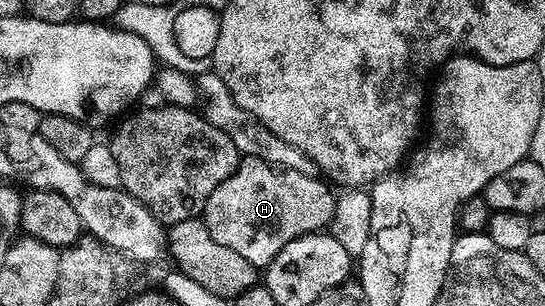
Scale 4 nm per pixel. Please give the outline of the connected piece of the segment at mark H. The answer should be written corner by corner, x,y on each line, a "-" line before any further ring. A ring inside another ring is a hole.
248,155
239,158
238,167
232,177
228,177
228,181
220,181
220,185
212,189
212,197
208,197
200,218
218,244
240,253
240,257
252,261
254,267
265,269
272,257
276,257
276,253
280,253
280,249
288,245
288,241
296,241
296,237
301,235
321,232
329,224
336,198
335,192
330,190
331,184
317,174
287,171
284,167
273,167
270,163

